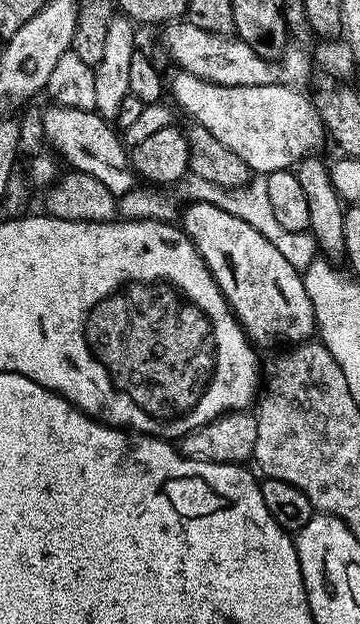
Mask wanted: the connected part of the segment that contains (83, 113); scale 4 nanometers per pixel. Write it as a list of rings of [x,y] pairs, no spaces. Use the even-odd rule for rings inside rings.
[[[55,104],[49,107],[40,118],[40,126],[44,129],[49,144],[53,146],[51,149],[61,159],[64,157],[72,170],[81,170],[94,176],[94,180],[102,180],[102,184],[106,184],[106,188],[110,188],[110,192],[117,196],[137,189],[138,175],[132,168],[129,147],[105,119],[95,110],[75,110]]]

